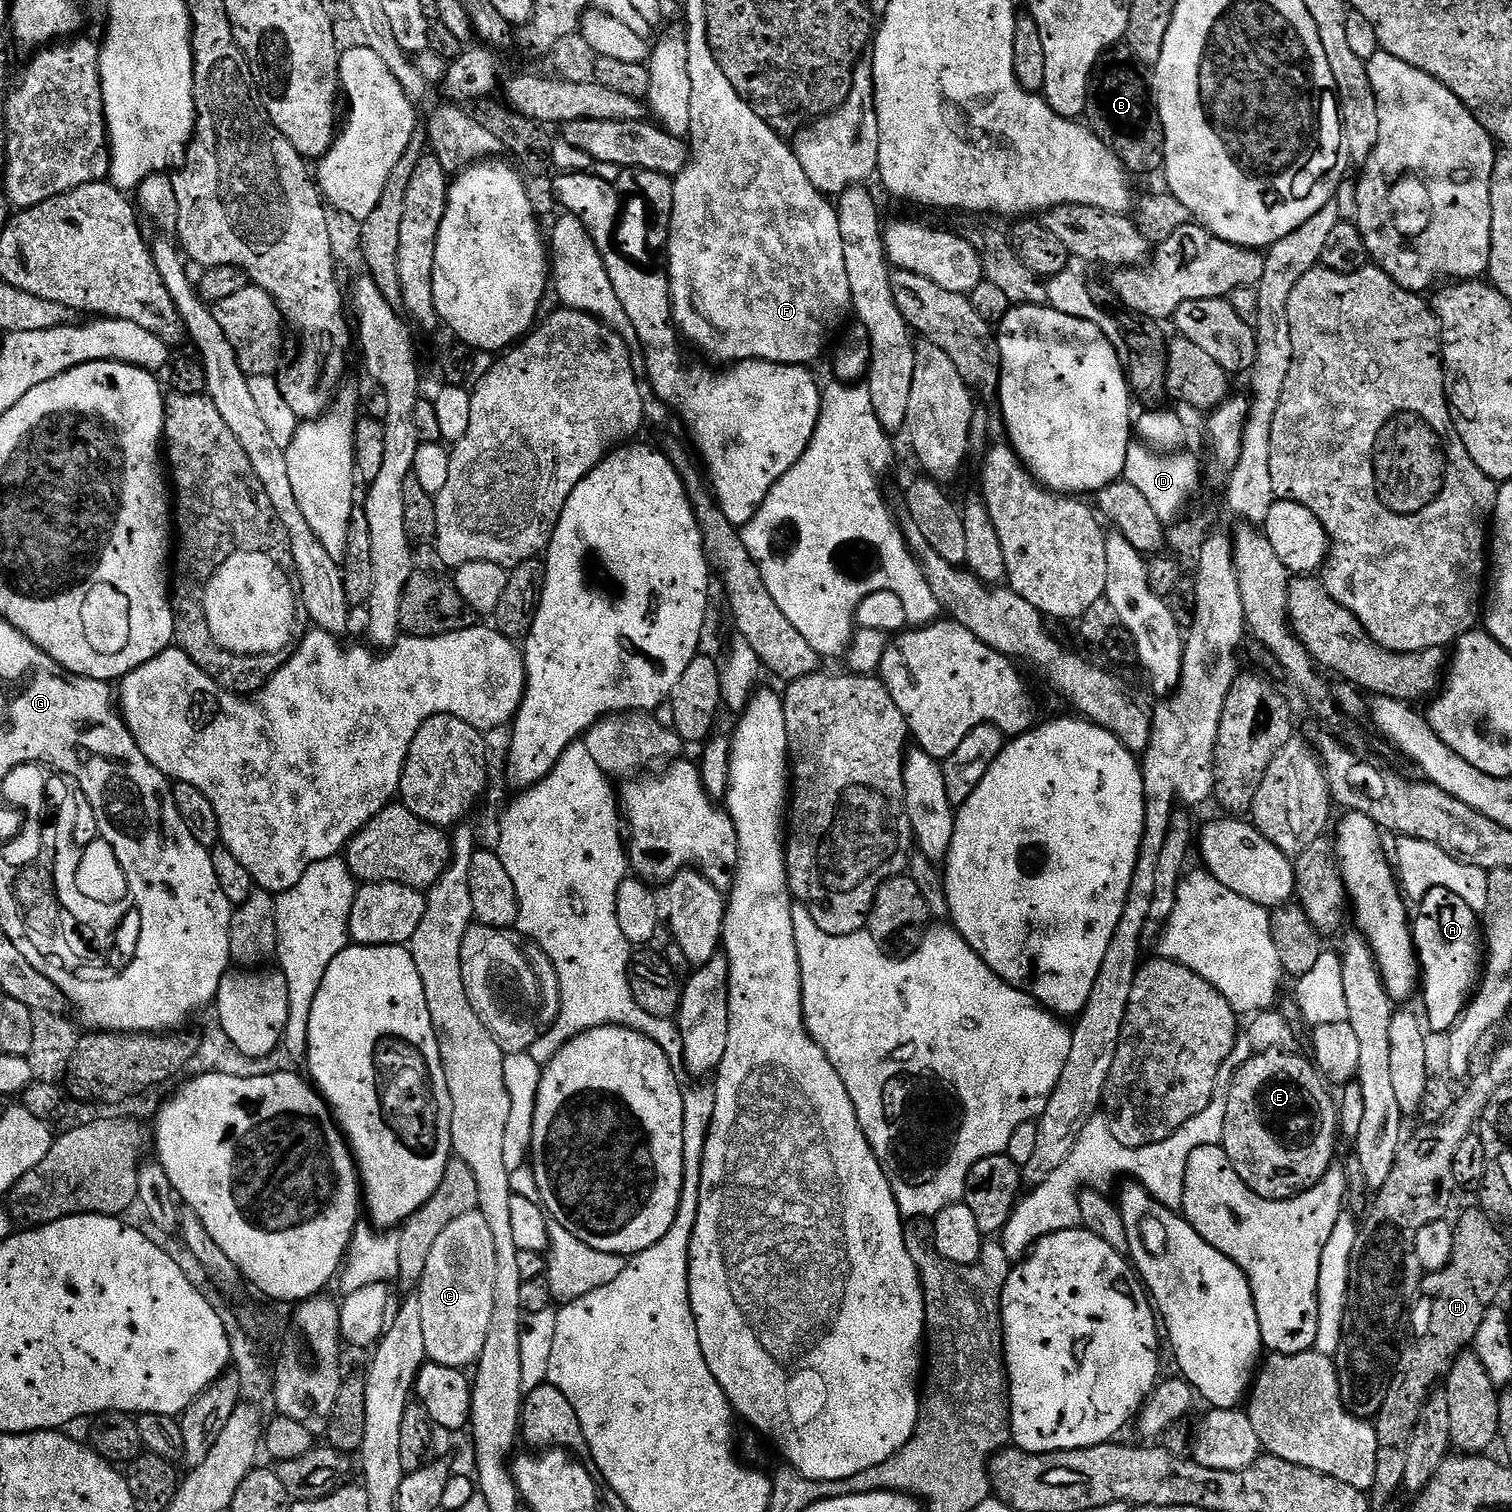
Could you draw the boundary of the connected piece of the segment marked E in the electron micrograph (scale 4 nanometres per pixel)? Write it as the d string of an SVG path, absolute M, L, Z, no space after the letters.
M1270 1050L1269 1052L1257 1052L1249 1055L1248 1060L1235 1069L1232 1076L1232 1085L1226 1088L1228 1097L1226 1098L1226 1126L1224 1127L1224 1138L1222 1147L1224 1153L1230 1158L1234 1170L1246 1182L1246 1186L1254 1194L1258 1194L1267 1200L1291 1200L1293 1196L1299 1196L1302 1192L1309 1192L1315 1184L1327 1174L1329 1168L1333 1167L1336 1156L1336 1140L1338 1141L1338 1104L1327 1092L1326 1081L1320 1075L1315 1063L1304 1056L1300 1056L1299 1051L1279 1052Z

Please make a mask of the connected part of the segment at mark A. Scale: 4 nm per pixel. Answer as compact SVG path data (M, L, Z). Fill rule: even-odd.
M1434 887L1428 891L1419 901L1418 908L1420 910L1417 918L1415 915L1411 929L1412 942L1416 945L1416 955L1422 973L1422 992L1424 988L1424 1000L1428 1003L1426 1024L1431 1031L1433 1028L1436 1032L1448 1034L1464 1015L1464 1009L1468 1007L1470 997L1482 976L1482 924L1477 913L1470 910L1470 906L1466 905L1458 894L1451 893L1445 887Z

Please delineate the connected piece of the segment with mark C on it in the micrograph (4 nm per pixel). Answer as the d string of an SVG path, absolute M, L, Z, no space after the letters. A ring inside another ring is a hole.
M477 1210L456 1218L432 1246L416 1294L422 1307L422 1334L431 1363L462 1370L479 1360L494 1312L497 1280L497 1250L485 1216Z

